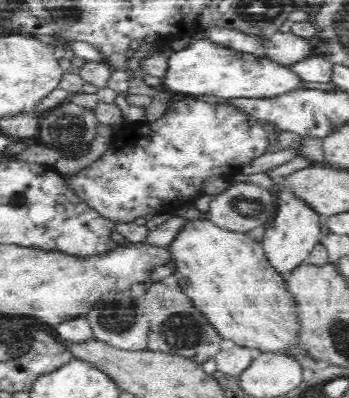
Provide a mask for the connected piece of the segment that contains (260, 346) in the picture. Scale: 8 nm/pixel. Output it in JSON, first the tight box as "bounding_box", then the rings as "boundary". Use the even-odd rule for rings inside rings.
{"bounding_box":[170,219,306,355],"boundary":[[[196,219],[196,220],[190,220],[190,224],[188,224],[188,226],[186,226],[186,228],[184,228],[184,230],[180,232],[180,234],[176,237],[176,240],[173,240],[173,242],[170,244],[170,247],[172,247],[172,255],[174,255],[174,262],[176,262],[177,272],[174,274],[174,276],[176,277],[178,284],[180,284],[180,287],[182,287],[182,291],[184,291],[186,295],[188,295],[190,299],[192,299],[194,305],[196,305],[196,307],[198,307],[198,309],[200,309],[200,311],[202,311],[202,313],[206,315],[206,318],[208,318],[208,320],[210,320],[210,323],[214,325],[214,328],[218,331],[218,333],[220,333],[221,337],[223,337],[226,340],[230,340],[230,342],[234,342],[234,344],[237,344],[238,346],[243,346],[246,348],[257,350],[258,352],[260,352],[260,354],[264,355],[270,355],[270,354],[284,355],[284,352],[292,352],[292,350],[294,350],[294,348],[298,348],[298,346],[306,348],[305,344],[304,346],[302,346],[302,334],[304,334],[304,329],[302,329],[302,309],[300,309],[300,303],[298,303],[298,299],[296,299],[294,291],[290,291],[290,288],[288,288],[287,276],[279,272],[274,267],[274,265],[270,263],[268,257],[266,256],[266,253],[264,252],[264,247],[261,245],[261,243],[256,242],[254,240],[250,240],[250,238],[248,238],[248,236],[246,236],[245,233],[239,233],[228,229],[220,228],[219,226],[216,226],[213,222],[210,222],[208,219],[205,220]]]}

